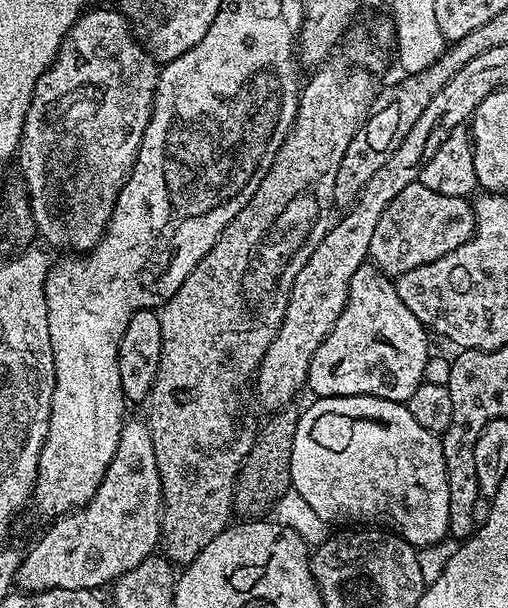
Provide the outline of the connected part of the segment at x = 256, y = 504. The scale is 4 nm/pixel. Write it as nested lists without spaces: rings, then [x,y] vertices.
[[[289,406],[271,413],[264,425],[259,425],[256,441],[246,454],[236,479],[236,489],[232,499],[235,515],[240,518],[264,518],[275,509],[277,502],[292,486],[290,478],[290,454],[294,450],[294,430],[298,430],[301,409]]]

